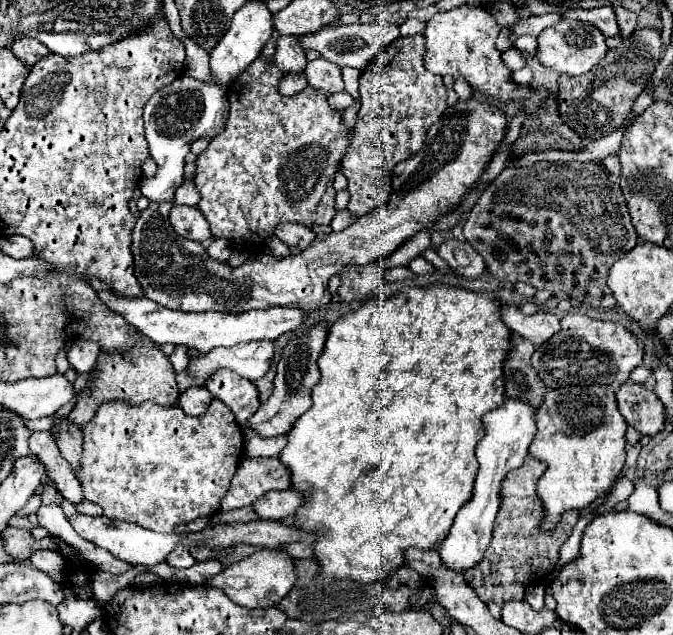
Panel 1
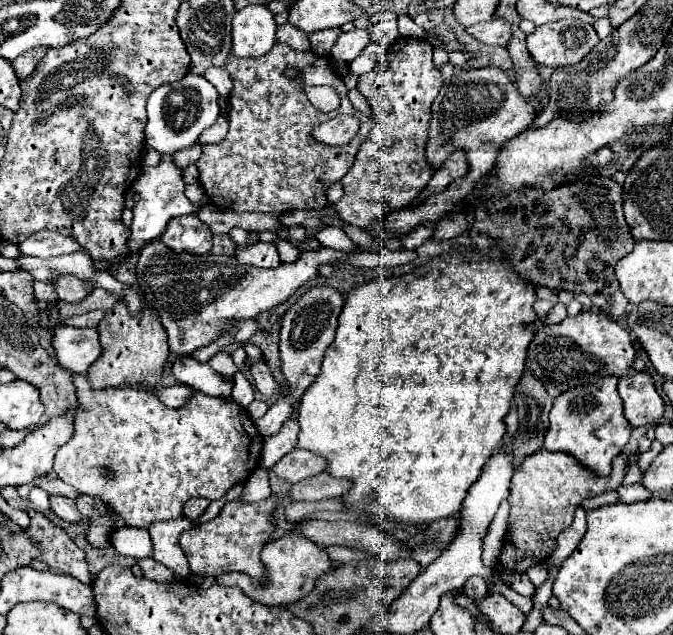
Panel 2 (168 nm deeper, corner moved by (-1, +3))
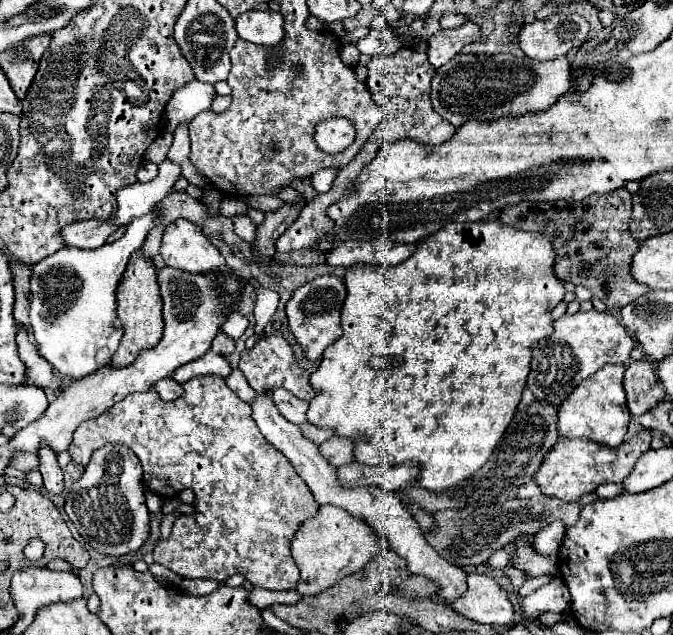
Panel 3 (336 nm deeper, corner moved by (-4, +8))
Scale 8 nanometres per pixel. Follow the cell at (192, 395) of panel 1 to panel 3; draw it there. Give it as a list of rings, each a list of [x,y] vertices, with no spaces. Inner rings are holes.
[[[164,378],[164,380],[158,380],[154,390],[160,394],[162,400],[176,400],[180,394],[182,394],[182,386],[174,382],[174,378]]]

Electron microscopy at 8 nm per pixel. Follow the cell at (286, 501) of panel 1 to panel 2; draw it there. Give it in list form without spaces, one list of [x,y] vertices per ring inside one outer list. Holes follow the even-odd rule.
[[[313,475],[291,487],[291,497],[295,501],[321,501],[331,497],[341,497],[351,489],[351,479],[337,479],[333,475]]]

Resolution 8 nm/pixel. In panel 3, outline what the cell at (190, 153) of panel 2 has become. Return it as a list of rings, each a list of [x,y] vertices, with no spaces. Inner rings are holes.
[[[189,123],[180,124],[176,132],[174,132],[172,148],[170,148],[170,152],[168,152],[168,160],[174,162],[174,164],[178,164],[178,166],[182,168],[182,174],[184,174],[188,180],[192,180],[192,178],[198,176],[198,170],[194,170],[194,164],[190,162],[188,125]]]

